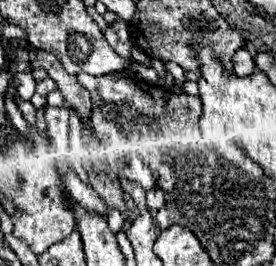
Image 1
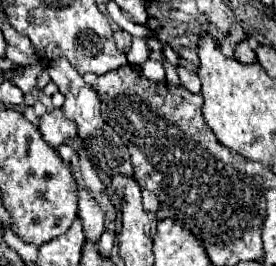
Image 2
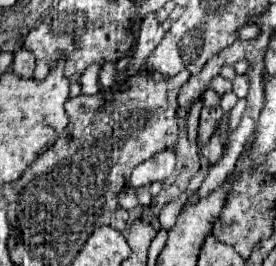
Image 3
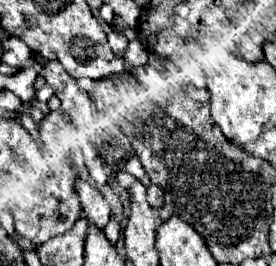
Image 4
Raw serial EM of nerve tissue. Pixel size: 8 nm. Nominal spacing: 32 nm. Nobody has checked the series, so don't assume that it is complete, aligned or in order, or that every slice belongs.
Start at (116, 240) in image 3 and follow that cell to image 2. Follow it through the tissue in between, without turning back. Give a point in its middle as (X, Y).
(178, 253)

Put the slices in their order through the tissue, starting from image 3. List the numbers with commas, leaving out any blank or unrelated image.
3, 1, 4, 2

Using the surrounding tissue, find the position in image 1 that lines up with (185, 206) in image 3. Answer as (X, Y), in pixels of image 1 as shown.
(97, 205)

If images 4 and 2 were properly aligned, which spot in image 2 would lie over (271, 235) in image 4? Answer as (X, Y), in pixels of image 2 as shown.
(266, 239)

